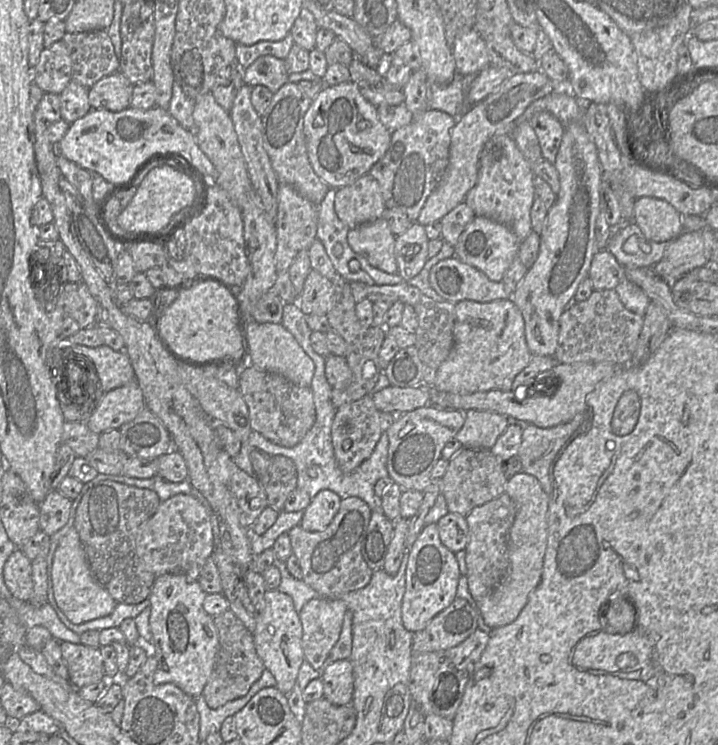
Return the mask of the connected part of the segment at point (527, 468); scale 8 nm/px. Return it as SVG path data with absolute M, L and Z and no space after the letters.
M578 413L568 422L551 428L528 425L522 430L522 440L517 454L522 472L537 478L547 495L551 493L550 464L582 424L583 413Z

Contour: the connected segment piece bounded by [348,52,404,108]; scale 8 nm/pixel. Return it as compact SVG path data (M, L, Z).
M354 52L348 68L350 81L357 85L362 96L376 108L381 105L397 106L404 102L402 88L390 84L384 75L366 65Z

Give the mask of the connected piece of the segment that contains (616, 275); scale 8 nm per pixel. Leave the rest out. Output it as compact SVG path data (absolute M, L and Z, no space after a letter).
M608 250L595 253L588 274L594 290L614 289L624 279L624 275L624 266Z

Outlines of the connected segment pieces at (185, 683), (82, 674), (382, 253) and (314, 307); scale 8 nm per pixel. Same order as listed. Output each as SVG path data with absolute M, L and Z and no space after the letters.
M164 574L155 579L149 595L151 608L149 625L153 636L151 655L157 660L153 681L155 684L173 683L194 699L202 694L219 650L218 631L213 617L203 608L206 594L195 580L188 580L182 574Z
M61 641L62 657L69 680L76 688L97 683L104 678L103 657L100 648Z
M383 218L350 228L347 235L348 244L355 253L364 257L371 266L391 274L398 273L395 239L396 236L392 233L389 223Z
M312 270L304 282L303 290L298 297L298 305L306 315L326 315L334 306L336 290L323 275Z

